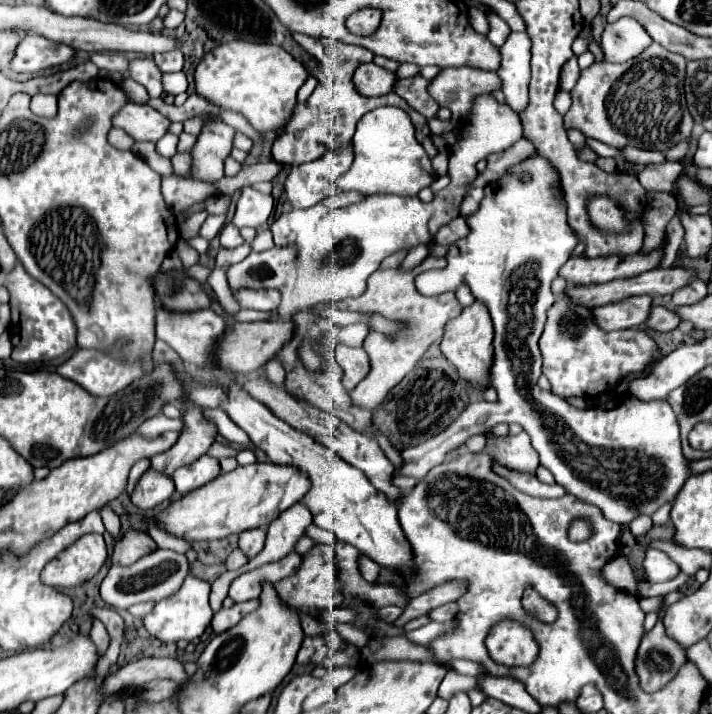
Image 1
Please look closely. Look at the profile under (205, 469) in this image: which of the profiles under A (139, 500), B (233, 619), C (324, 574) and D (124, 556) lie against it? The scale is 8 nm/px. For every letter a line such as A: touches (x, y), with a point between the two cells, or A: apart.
A: touches (172, 483)
B: apart
C: apart
D: apart

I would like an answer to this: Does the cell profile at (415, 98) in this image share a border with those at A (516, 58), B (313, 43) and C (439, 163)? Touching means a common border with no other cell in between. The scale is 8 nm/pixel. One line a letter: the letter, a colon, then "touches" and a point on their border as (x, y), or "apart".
A: apart
B: touches (409, 104)
C: apart

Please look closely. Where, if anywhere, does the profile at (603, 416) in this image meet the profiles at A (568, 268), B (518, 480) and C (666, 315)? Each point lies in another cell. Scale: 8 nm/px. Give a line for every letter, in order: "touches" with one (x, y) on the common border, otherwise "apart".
A: touches (561, 265)
B: touches (561, 486)
C: apart

